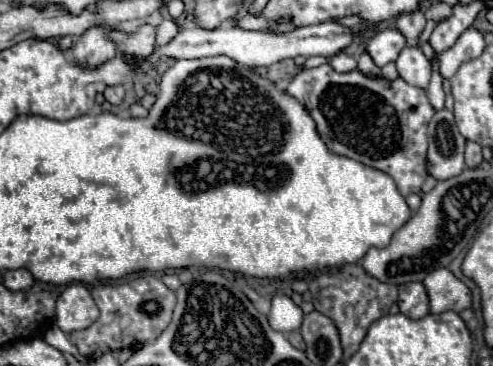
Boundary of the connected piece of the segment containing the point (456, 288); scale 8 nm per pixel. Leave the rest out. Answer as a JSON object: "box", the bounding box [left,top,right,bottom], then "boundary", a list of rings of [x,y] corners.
{"box":[423,269,471,313],"boundary":[[[435,269],[423,279],[429,295],[431,313],[443,311],[463,311],[471,307],[471,291],[469,287],[459,281],[449,269]]]}

